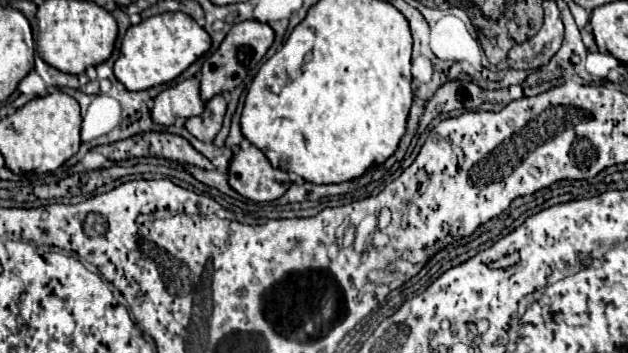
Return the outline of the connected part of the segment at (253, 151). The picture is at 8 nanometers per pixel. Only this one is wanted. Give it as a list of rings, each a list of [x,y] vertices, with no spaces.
[[[242,145],[230,159],[228,183],[246,199],[274,201],[286,193],[292,181],[286,171],[272,167],[254,145]]]

